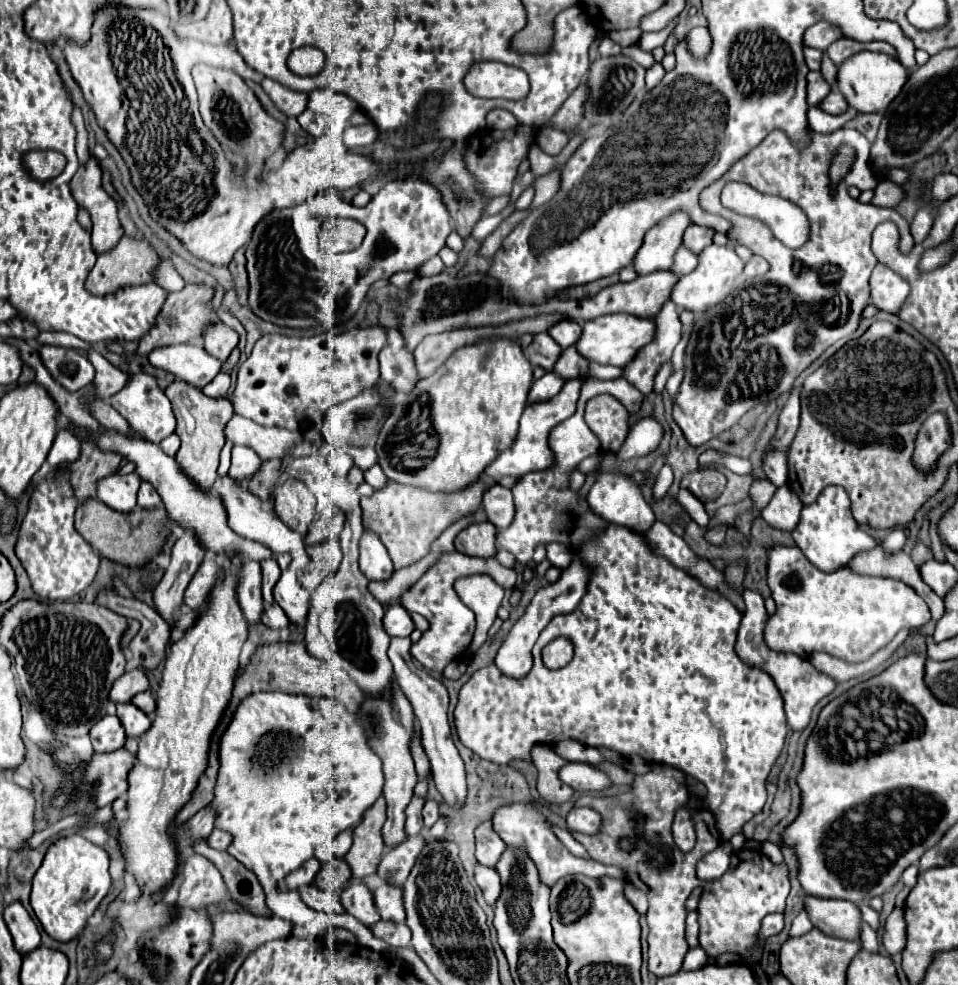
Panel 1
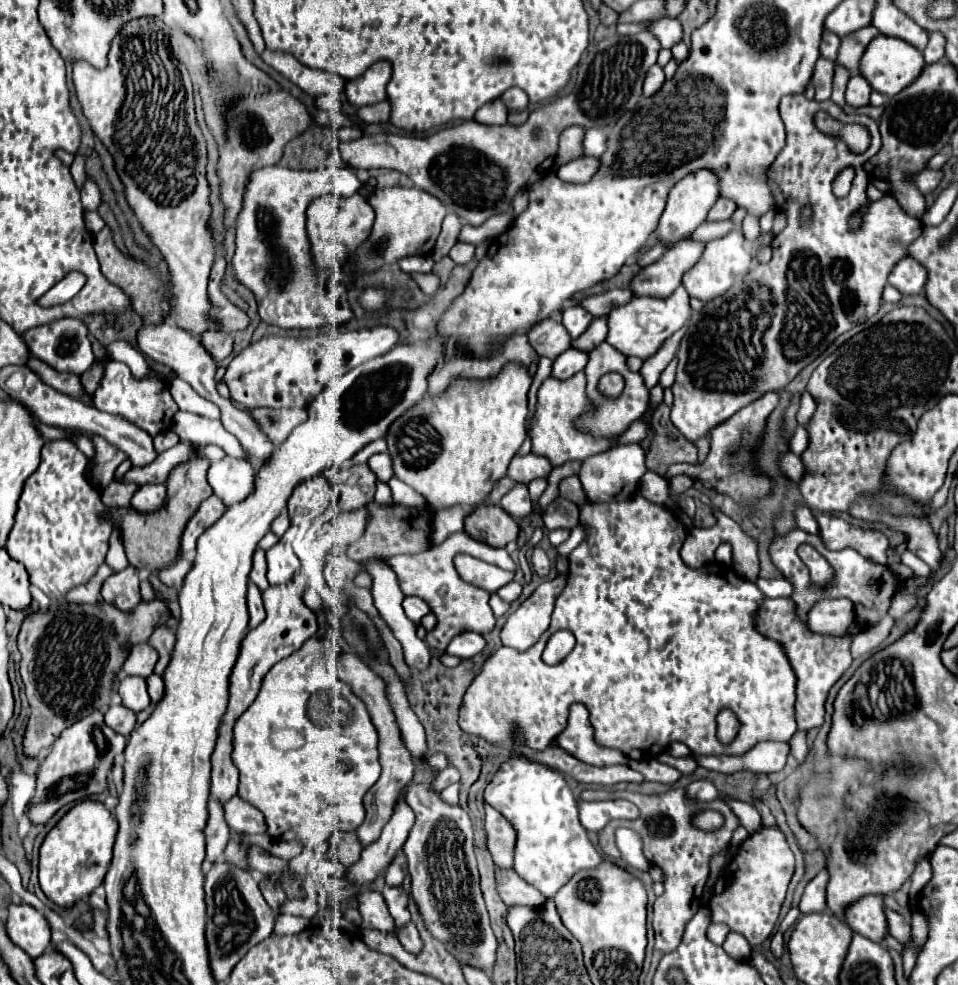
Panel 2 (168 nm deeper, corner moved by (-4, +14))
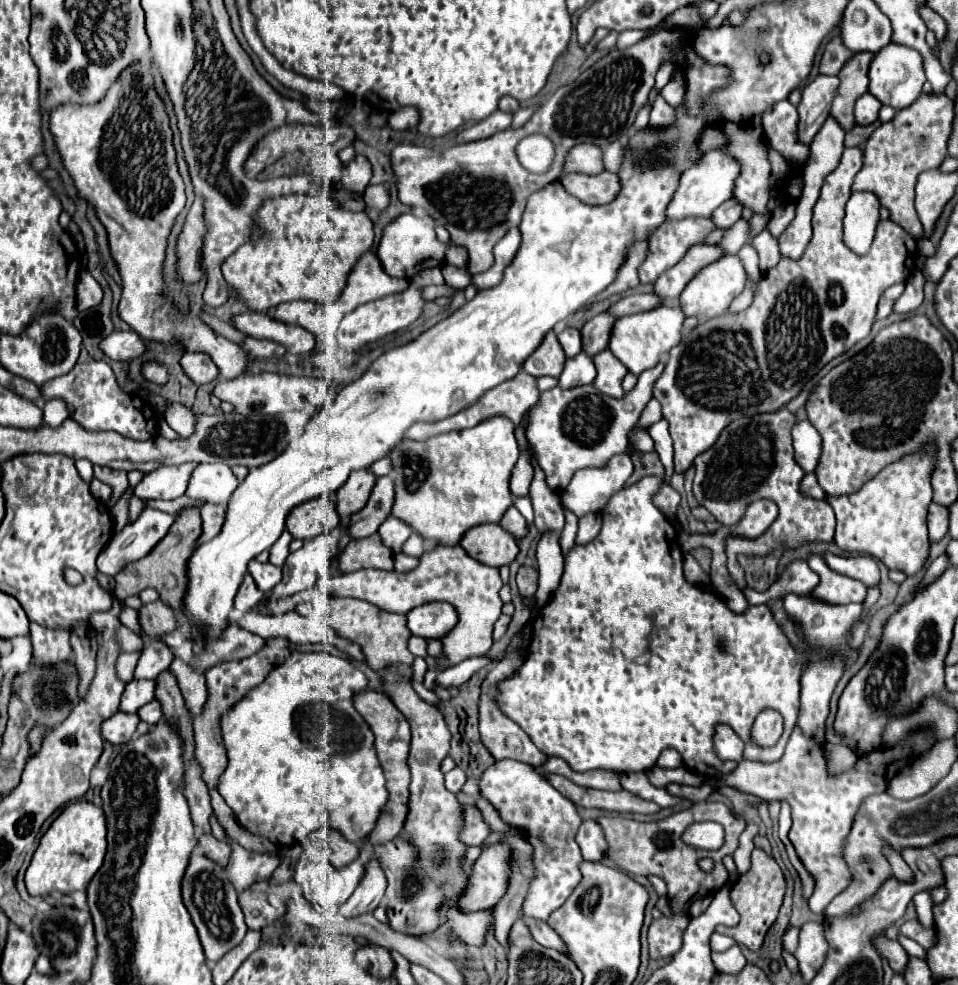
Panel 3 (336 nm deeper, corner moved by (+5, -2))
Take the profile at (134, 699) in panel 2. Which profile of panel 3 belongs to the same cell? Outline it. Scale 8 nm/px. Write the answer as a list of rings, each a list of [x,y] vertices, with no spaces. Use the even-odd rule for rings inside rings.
[[[133,680],[125,686],[121,698],[121,710],[133,714],[153,698],[155,698],[155,680]]]

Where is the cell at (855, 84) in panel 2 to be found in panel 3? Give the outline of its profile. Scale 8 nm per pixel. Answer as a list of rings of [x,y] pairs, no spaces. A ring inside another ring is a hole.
[[[869,92],[865,96],[861,96],[857,100],[857,104],[855,104],[855,120],[857,120],[857,124],[861,124],[861,126],[873,124],[879,118],[879,108],[881,106],[883,104],[875,96],[871,96]]]

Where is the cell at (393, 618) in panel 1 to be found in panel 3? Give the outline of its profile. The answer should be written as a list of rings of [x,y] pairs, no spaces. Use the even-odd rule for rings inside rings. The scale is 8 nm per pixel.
[[[429,602],[407,614],[407,628],[421,638],[441,640],[457,624],[457,610],[447,602]]]

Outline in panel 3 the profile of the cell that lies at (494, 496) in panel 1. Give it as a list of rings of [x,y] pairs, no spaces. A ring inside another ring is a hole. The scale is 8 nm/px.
[[[511,506],[509,512],[505,512],[505,516],[503,516],[503,520],[501,520],[501,526],[503,526],[507,532],[511,532],[517,540],[521,540],[523,536],[527,536],[527,532],[529,532],[525,518],[521,516],[521,512],[519,512],[515,506]]]

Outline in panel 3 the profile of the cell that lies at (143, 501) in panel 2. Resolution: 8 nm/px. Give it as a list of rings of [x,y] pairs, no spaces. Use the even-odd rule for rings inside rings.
[[[145,508],[141,512],[141,516],[133,522],[133,524],[127,524],[117,536],[111,538],[111,542],[101,550],[99,558],[97,558],[97,568],[101,574],[107,574],[107,576],[115,576],[119,574],[127,564],[131,562],[137,562],[141,558],[145,558],[147,554],[153,552],[153,548],[167,536],[171,524],[175,522],[175,516],[167,514],[167,512],[161,512],[161,510],[155,510],[155,508]]]

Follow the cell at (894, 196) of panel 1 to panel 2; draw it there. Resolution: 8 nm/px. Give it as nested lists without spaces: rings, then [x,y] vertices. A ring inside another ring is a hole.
[[[922,170],[922,172],[916,172],[912,178],[914,178],[912,182],[918,186],[918,190],[922,194],[928,194],[938,186],[938,182],[942,178],[942,172],[940,170]]]

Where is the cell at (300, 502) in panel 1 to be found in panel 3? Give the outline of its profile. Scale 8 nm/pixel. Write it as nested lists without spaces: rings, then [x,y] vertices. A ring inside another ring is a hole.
[[[319,496],[317,500],[301,504],[301,508],[295,508],[287,520],[287,530],[293,538],[299,540],[311,540],[337,526],[339,514],[335,510],[335,504],[327,496]]]

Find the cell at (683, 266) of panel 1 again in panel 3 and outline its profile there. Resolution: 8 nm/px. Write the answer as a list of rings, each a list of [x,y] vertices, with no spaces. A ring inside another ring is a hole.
[[[739,220],[733,228],[729,228],[729,230],[725,232],[725,236],[723,236],[723,240],[719,242],[719,246],[721,246],[721,248],[727,248],[727,252],[731,252],[731,254],[737,254],[737,252],[741,250],[741,246],[751,238],[749,232],[751,232],[749,222],[747,222],[747,220]]]

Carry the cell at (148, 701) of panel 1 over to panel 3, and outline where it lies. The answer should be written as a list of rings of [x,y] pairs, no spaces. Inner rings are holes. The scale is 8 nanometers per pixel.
[[[157,700],[145,704],[137,714],[139,714],[139,718],[141,718],[143,722],[147,722],[147,724],[157,724],[157,722],[163,718],[163,710],[161,710],[161,704],[159,704]]]

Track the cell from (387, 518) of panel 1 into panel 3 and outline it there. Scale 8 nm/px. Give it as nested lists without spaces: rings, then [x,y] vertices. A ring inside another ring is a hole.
[[[379,534],[351,540],[339,554],[341,572],[355,572],[361,568],[393,570],[393,552],[381,542]]]

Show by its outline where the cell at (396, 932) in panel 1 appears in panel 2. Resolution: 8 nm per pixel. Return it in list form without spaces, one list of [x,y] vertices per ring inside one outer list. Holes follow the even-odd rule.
[[[410,920],[408,924],[396,928],[396,936],[398,940],[402,942],[402,946],[410,952],[420,952],[422,948],[422,942],[420,942],[420,936],[418,936],[418,930],[416,930],[416,924]]]

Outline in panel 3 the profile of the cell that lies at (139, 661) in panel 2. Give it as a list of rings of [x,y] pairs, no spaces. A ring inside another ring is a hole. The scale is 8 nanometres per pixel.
[[[145,640],[145,648],[141,652],[139,664],[135,668],[135,678],[157,678],[163,670],[167,670],[173,662],[175,654],[159,640]]]

